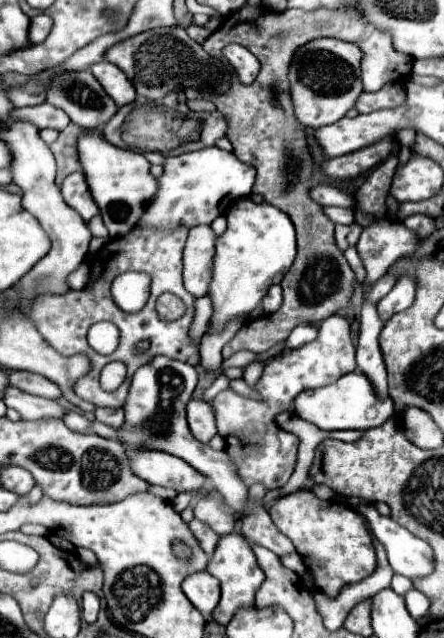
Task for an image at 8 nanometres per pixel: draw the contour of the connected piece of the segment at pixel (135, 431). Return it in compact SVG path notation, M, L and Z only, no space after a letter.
M155 356L151 362L143 364L133 374L133 380L129 386L129 394L133 394L133 404L123 406L125 424L123 424L121 432L113 432L113 428L99 424L99 422L91 422L91 432L97 436L105 436L105 438L119 438L121 442L125 442L131 448L135 448L135 446L157 448L157 450L165 450L165 452L185 460L197 472L201 472L213 484L213 488L217 488L217 492L225 498L225 502L229 504L229 508L233 512L241 514L247 504L247 486L239 480L239 476L237 476L231 460L227 460L225 452L211 450L207 444L195 440L187 426L185 406L191 400L195 386L197 386L197 372L191 364L185 364L181 360L173 360L167 356Z

